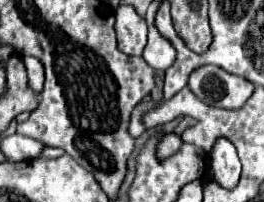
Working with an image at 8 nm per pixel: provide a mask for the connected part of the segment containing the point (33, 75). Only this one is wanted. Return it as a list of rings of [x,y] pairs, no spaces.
[[[23,57],[23,63],[25,63],[25,69],[27,69],[29,87],[35,95],[39,95],[41,89],[43,89],[43,65],[35,57]]]

